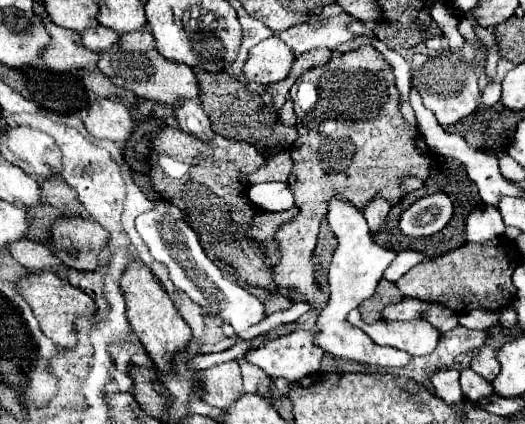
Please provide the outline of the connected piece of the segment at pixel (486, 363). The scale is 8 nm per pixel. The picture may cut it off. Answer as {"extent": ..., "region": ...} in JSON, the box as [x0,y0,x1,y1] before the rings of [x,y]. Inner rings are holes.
{"extent":[470,346,500,380],"region":[[[482,346],[478,356],[472,360],[470,368],[478,374],[482,374],[486,380],[494,380],[494,376],[500,372],[500,366],[498,366],[498,360],[496,360],[496,350],[494,348],[488,348],[488,346]]]}

